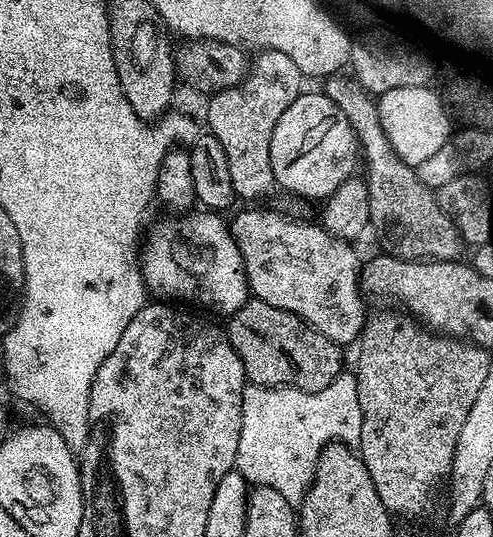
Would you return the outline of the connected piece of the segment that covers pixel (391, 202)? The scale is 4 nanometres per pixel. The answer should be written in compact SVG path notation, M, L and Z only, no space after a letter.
M347 74L326 77L322 84L323 96L354 132L358 147L361 150L363 147L363 156L367 159L365 179L369 198L369 228L372 233L375 231L375 236L383 247L380 249L399 260L456 259L458 243L455 229L435 207L432 193L415 180L412 165L404 162L393 151L392 141L387 139L379 125L375 100Z

